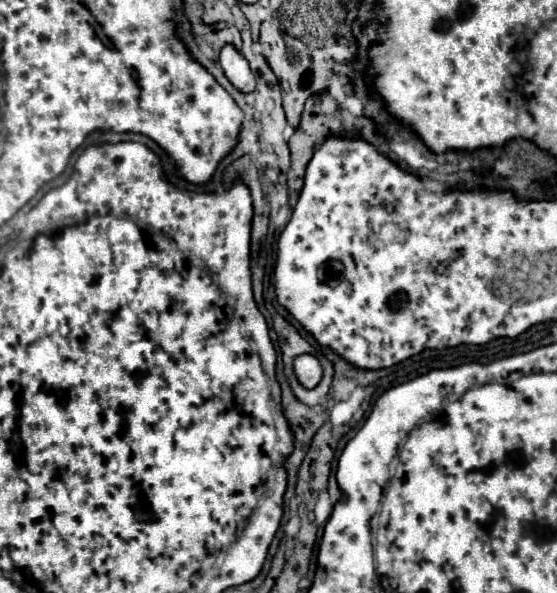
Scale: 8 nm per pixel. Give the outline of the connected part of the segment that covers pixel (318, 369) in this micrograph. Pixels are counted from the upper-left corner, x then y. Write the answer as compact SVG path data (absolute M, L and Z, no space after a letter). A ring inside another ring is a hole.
M302 354L294 358L294 374L304 388L314 388L322 378L322 366L314 356Z

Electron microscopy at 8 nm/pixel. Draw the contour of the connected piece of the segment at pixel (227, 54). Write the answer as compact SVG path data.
M224 46L220 52L220 66L224 68L226 78L232 82L234 88L240 92L252 92L256 86L254 74L248 66L248 60L234 48L234 46Z

